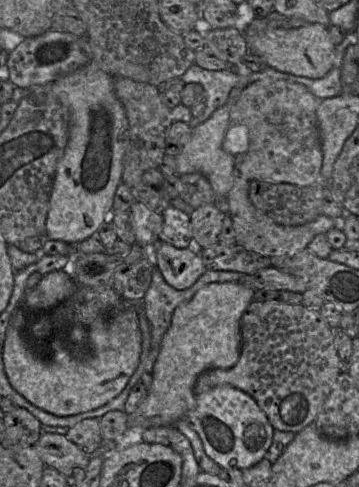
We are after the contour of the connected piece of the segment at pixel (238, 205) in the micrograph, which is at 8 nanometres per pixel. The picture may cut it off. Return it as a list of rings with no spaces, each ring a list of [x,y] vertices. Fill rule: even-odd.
[[[237,173],[233,186],[226,196],[226,201],[228,203],[228,214],[233,222],[237,245],[267,257],[294,254],[306,249],[316,235],[326,235],[329,230],[339,226],[340,223],[340,220],[320,215],[314,221],[304,225],[279,225],[252,204],[249,199],[249,181]]]

